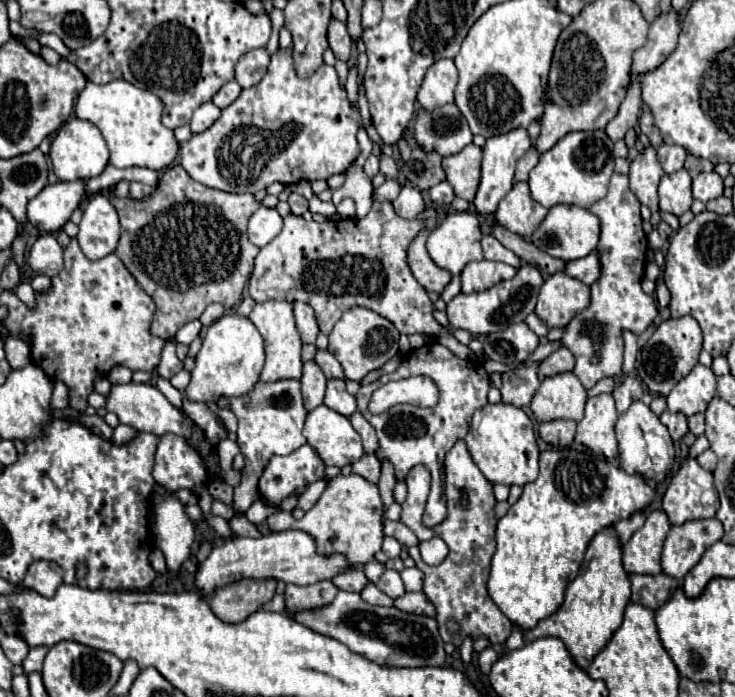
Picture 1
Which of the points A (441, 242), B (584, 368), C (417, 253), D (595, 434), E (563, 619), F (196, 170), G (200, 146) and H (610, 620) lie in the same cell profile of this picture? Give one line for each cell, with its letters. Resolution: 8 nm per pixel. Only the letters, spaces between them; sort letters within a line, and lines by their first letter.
A
B
C
D
E H
F G

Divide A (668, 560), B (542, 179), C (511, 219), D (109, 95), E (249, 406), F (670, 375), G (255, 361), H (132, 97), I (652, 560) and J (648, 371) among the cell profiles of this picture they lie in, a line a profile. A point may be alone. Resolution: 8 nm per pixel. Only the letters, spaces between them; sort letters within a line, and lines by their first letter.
A
B
C
D H
E
F J
G
I

